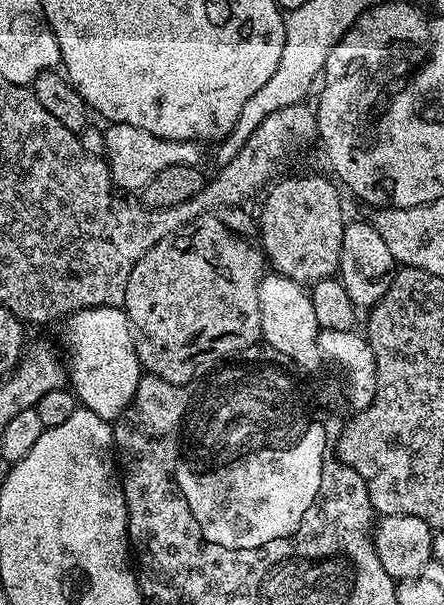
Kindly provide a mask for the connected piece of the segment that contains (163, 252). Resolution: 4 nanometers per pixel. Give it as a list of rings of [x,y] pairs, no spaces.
[[[234,206],[232,208],[214,208],[212,212],[204,212],[203,215],[180,228],[175,234],[167,234],[167,238],[163,238],[163,242],[155,242],[155,246],[151,246],[151,250],[147,250],[147,254],[143,254],[143,258],[139,258],[139,262],[135,262],[135,270],[131,270],[131,278],[127,278],[127,294],[123,311],[125,317],[129,319],[129,327],[133,330],[133,345],[137,351],[137,361],[148,375],[158,376],[172,384],[188,384],[202,370],[212,369],[218,362],[228,361],[230,358],[246,352],[262,339],[259,286],[262,276],[267,272],[267,261],[257,237],[258,225],[255,223],[254,217],[252,220],[244,212],[245,210],[244,207]]]

